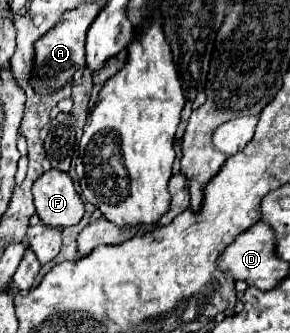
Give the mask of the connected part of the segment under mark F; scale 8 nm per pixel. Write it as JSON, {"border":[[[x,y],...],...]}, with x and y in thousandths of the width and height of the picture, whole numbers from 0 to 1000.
{"border":[[[172,511],[152,517],[110,559],[124,643],[172,685],[255,679],[290,649],[290,607],[269,589],[234,523]]]}

